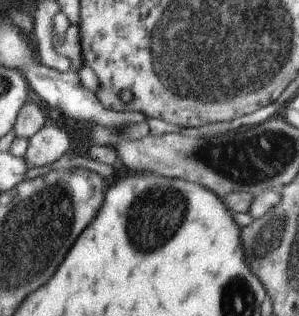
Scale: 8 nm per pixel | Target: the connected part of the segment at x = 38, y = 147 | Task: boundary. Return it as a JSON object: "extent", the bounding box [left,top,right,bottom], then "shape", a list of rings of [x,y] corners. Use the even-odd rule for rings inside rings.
{"extent":[23,125,70,168],"shape":[[[45,125],[28,140],[28,149],[23,157],[29,168],[47,167],[63,157],[70,147],[69,135],[63,129],[55,125]]]}

